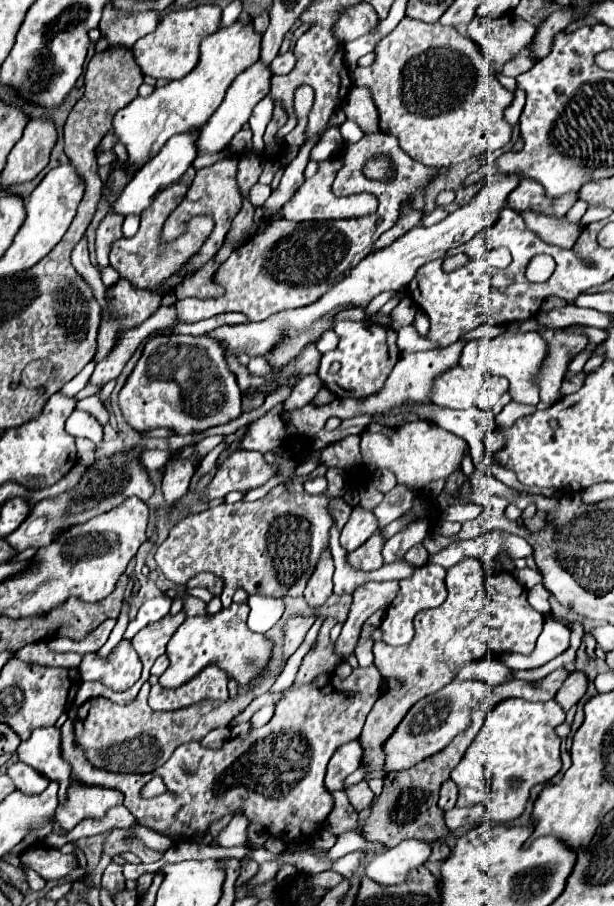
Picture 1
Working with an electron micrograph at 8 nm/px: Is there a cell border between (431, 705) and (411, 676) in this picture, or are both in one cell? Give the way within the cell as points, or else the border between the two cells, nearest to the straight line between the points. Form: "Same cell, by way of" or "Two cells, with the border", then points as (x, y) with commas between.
Two cells, with the border (383, 769), (385, 753), (383, 753), (382, 746), (404, 719), (404, 716), (410, 711), (410, 708), (422, 698), (441, 690), (455, 679)

